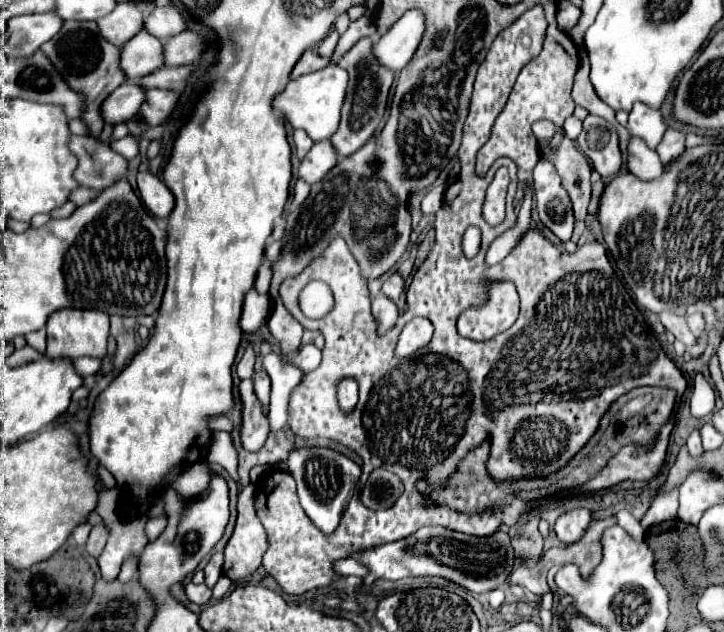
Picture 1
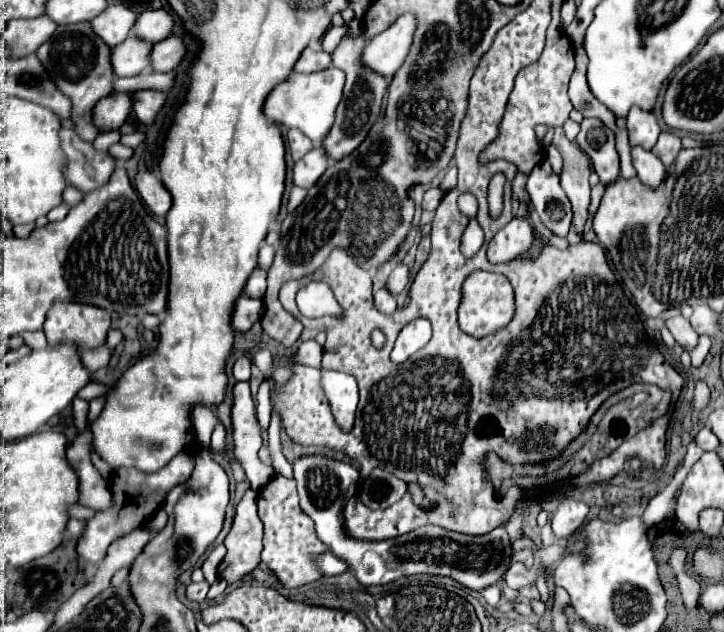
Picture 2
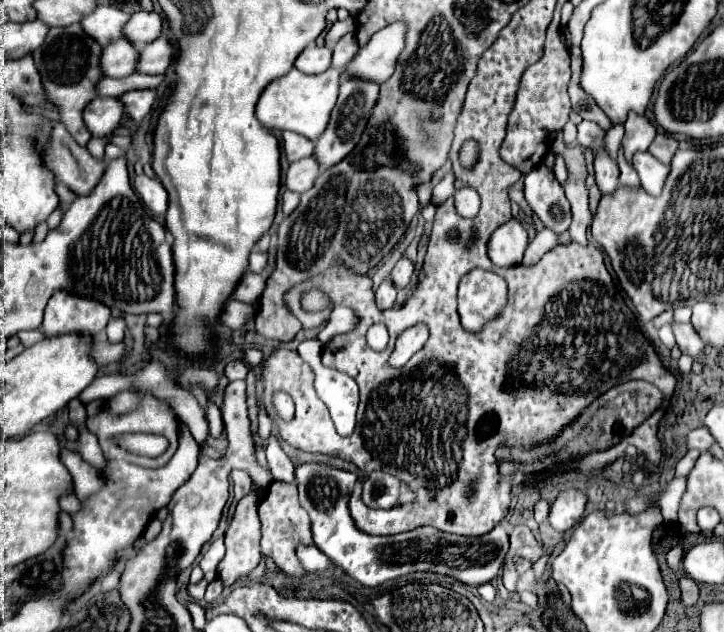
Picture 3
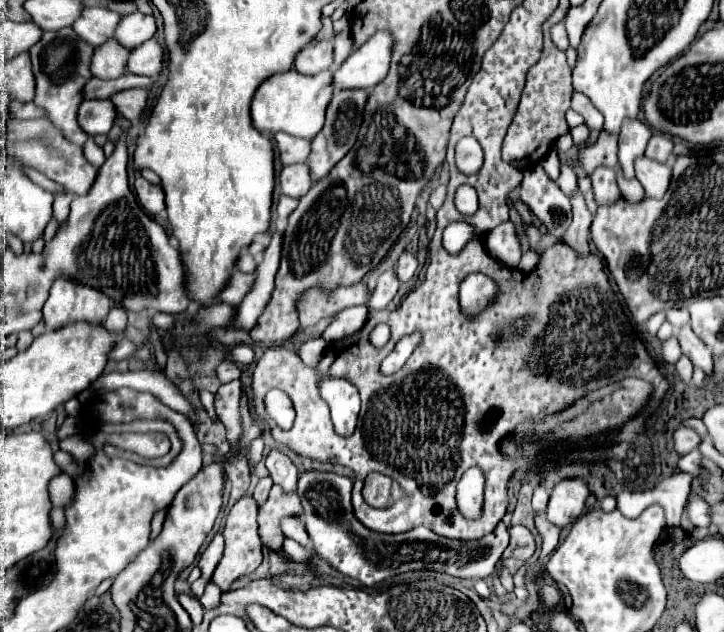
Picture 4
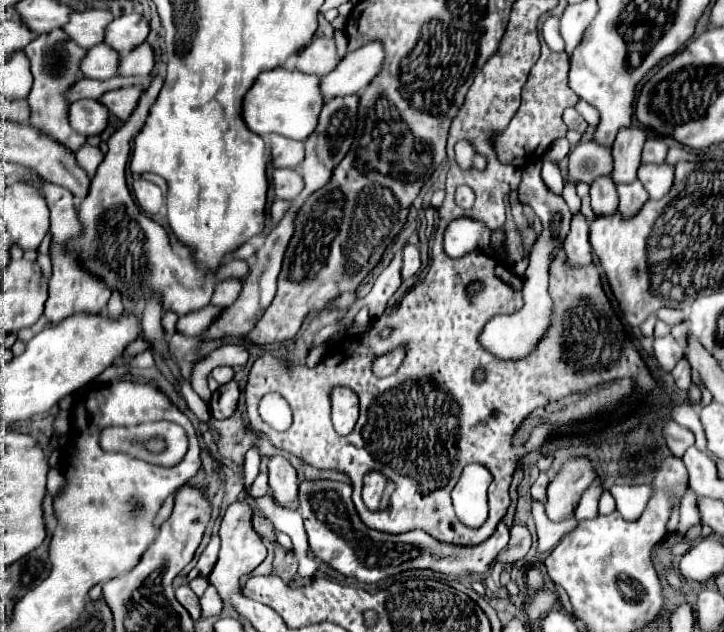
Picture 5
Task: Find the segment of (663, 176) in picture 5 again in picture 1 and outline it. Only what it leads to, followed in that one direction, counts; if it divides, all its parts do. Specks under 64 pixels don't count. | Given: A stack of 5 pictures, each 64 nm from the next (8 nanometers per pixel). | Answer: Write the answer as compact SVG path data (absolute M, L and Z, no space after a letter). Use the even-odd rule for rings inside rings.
M630 136L628 142L628 170L640 178L640 180L654 180L662 174L664 164L660 162L660 156L656 150L648 148L642 138Z

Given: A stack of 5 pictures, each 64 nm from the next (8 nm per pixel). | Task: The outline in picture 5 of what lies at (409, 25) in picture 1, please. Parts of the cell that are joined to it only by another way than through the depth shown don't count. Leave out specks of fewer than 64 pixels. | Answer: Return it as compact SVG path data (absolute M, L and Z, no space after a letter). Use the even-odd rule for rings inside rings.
M380 40L368 42L366 46L348 52L338 66L322 78L324 98L348 96L364 90L372 82L384 64L384 46Z

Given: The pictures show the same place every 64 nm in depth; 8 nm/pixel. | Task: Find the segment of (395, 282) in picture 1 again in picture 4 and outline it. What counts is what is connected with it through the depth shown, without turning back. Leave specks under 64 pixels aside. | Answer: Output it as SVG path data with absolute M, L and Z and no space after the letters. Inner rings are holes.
M404 252L404 254L400 256L398 264L396 264L396 276L398 276L398 280L400 280L402 284L408 282L408 280L412 280L412 276L414 276L414 272L416 272L416 266L418 266L416 256L410 254L410 252Z

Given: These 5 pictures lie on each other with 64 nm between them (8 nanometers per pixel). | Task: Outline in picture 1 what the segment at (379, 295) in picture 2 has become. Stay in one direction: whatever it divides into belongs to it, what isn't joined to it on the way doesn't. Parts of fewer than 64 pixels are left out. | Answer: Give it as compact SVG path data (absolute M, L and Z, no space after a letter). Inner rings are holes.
M376 296L372 300L372 316L374 316L376 324L378 324L378 334L386 334L390 328L396 326L398 308L386 296Z

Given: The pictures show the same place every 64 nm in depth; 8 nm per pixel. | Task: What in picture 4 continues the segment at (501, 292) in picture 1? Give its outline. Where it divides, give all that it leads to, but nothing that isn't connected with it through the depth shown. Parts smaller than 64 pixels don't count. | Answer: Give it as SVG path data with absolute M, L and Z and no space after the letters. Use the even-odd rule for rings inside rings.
M468 274L464 278L464 282L460 284L460 310L462 314L466 314L468 318L478 316L482 310L486 310L496 294L500 292L500 284L486 276L486 274Z

